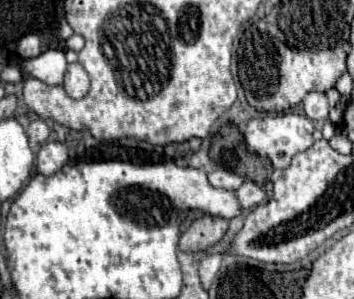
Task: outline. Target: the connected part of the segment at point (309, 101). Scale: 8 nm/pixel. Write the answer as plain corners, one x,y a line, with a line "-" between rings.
307,93
303,99
303,109
309,119
327,119
329,117
329,103
325,93

